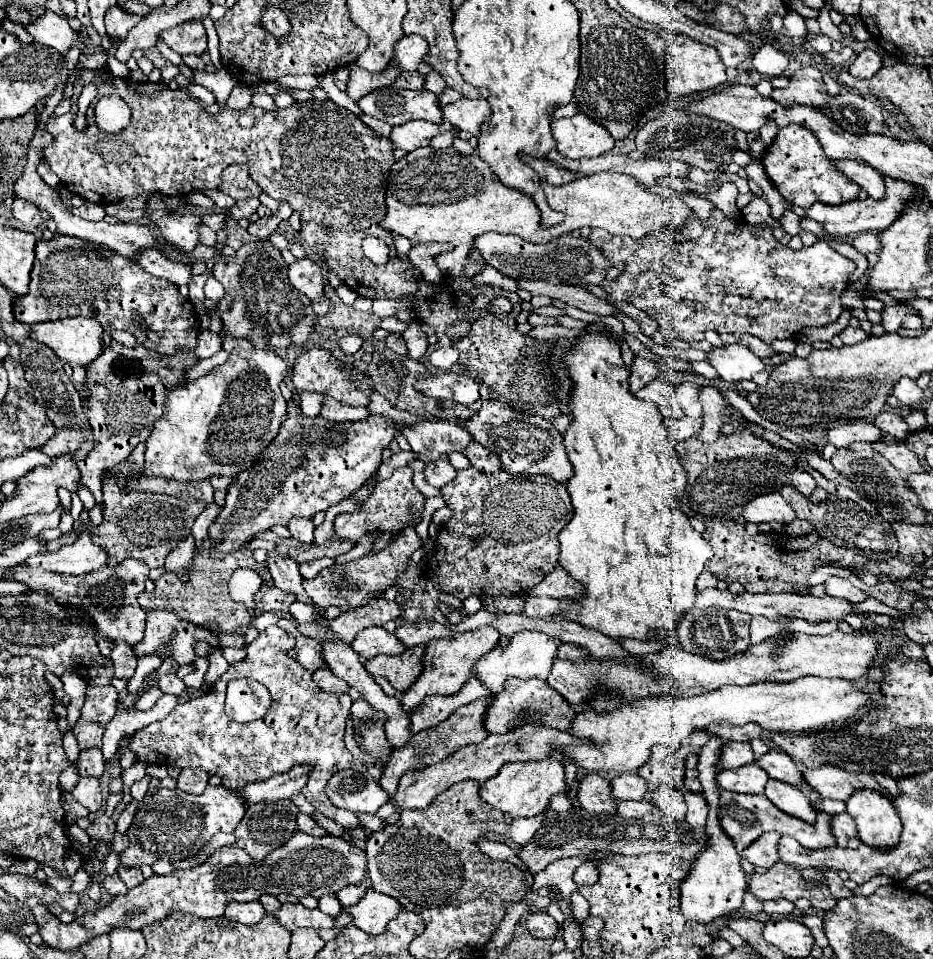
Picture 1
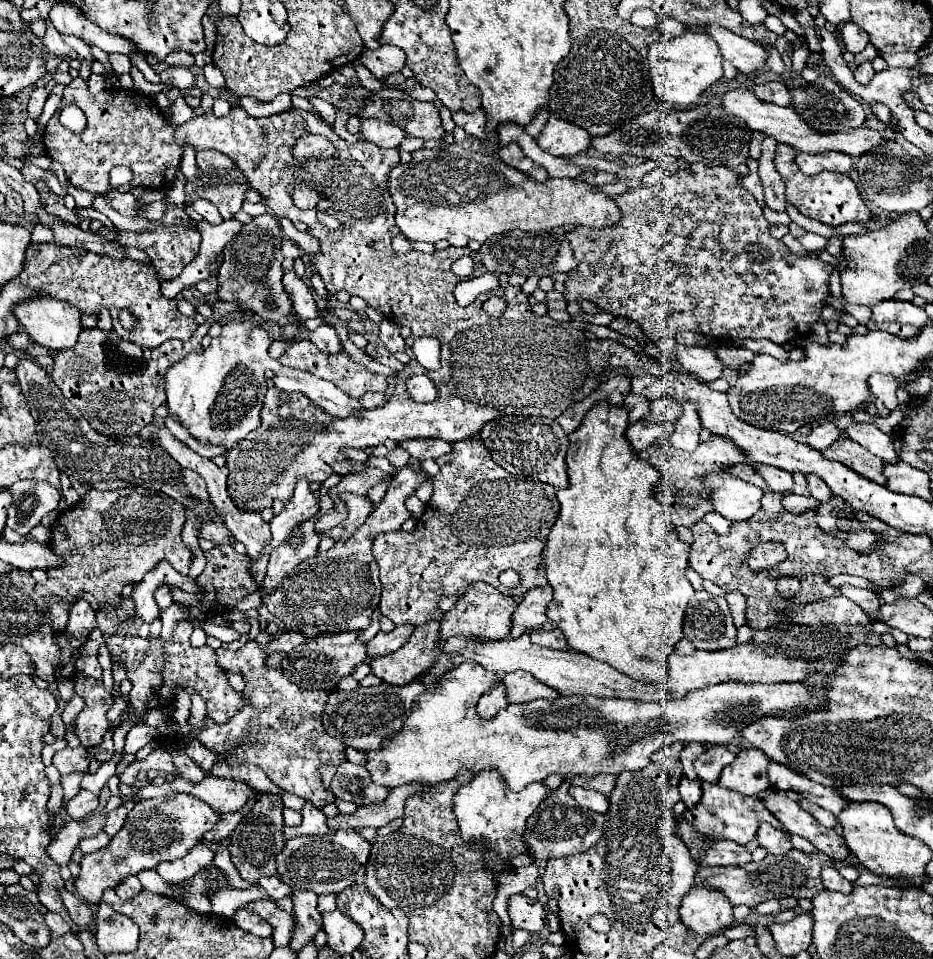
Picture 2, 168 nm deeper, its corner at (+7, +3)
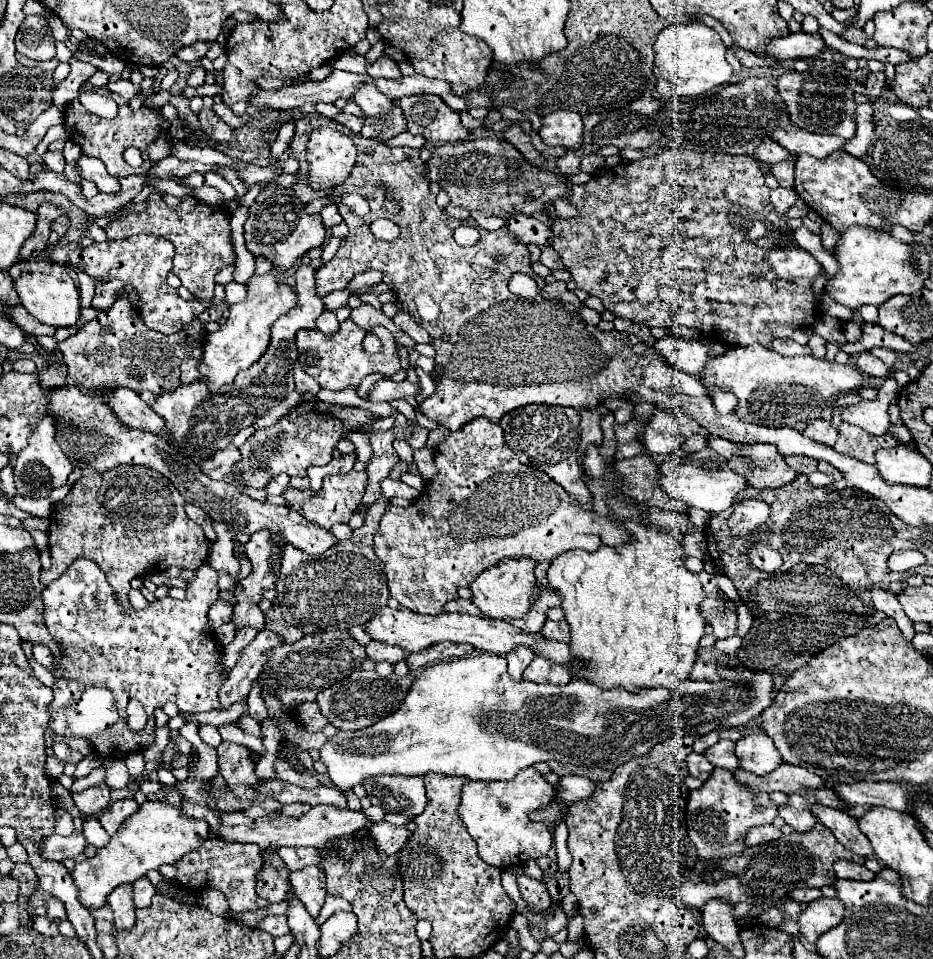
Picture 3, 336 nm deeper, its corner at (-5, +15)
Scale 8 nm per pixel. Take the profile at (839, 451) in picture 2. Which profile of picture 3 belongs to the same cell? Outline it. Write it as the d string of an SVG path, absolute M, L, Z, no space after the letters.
M842 422L838 426L838 442L834 446L836 452L846 454L850 458L862 460L866 464L874 464L874 452L880 448L894 448L896 440L890 434L882 434L882 436L872 436L868 432L864 432L862 428L856 428L848 422Z

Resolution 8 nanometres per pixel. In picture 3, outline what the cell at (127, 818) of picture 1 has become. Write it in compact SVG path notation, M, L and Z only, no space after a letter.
M118 800L118 802L114 802L112 806L108 806L102 814L100 814L100 824L102 824L102 828L110 834L110 836L114 836L116 834L116 830L118 830L118 826L128 818L128 816L132 816L134 812L138 812L138 802L136 800Z

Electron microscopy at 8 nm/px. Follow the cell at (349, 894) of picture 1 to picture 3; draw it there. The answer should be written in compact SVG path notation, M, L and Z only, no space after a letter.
M328 896L326 898L326 902L324 902L324 906L322 906L322 910L320 910L320 914L318 914L318 918L314 920L318 926L326 920L326 918L330 918L334 912L350 912L350 904L344 900L344 898L338 898L338 896Z

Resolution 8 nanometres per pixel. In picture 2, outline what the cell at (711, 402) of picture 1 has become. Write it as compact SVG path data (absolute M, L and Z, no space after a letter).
M684 402L682 408L684 408L684 414L676 422L676 430L672 432L672 436L666 436L664 440L660 440L660 444L664 444L664 446L670 444L670 446L690 452L692 448L698 446L698 436L700 436L702 424L700 424L700 416L696 412L694 402Z

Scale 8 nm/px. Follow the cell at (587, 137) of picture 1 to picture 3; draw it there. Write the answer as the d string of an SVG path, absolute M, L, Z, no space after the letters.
M558 110L542 118L540 138L546 146L564 146L578 150L582 144L582 116L568 110Z

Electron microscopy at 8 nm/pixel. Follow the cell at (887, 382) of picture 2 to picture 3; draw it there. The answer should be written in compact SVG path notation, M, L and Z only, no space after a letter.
M860 352L858 356L854 356L854 366L860 372L864 372L864 376L874 376L874 378L888 378L890 376L890 370L886 368L886 364L870 352Z

